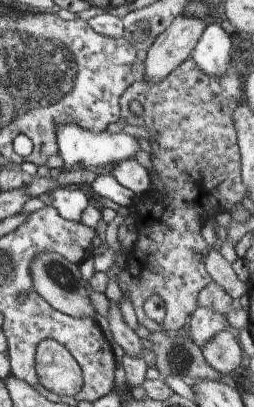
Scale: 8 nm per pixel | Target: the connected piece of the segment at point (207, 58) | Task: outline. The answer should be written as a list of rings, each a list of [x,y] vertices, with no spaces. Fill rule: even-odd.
[[[217,22],[211,23],[203,29],[189,58],[201,73],[217,79],[227,71],[225,67],[231,62],[231,38]]]

